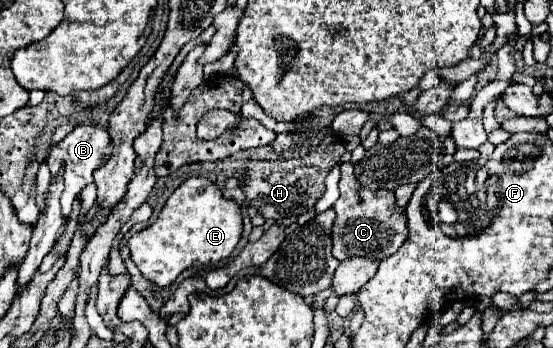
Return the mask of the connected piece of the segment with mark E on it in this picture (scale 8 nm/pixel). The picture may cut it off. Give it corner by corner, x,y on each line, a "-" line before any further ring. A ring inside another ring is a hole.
188,178
166,200
156,222
130,236
128,246
142,276
162,288
168,288
186,268
216,268
232,254
240,236
242,216
238,204
234,200
224,200
218,186
210,180

